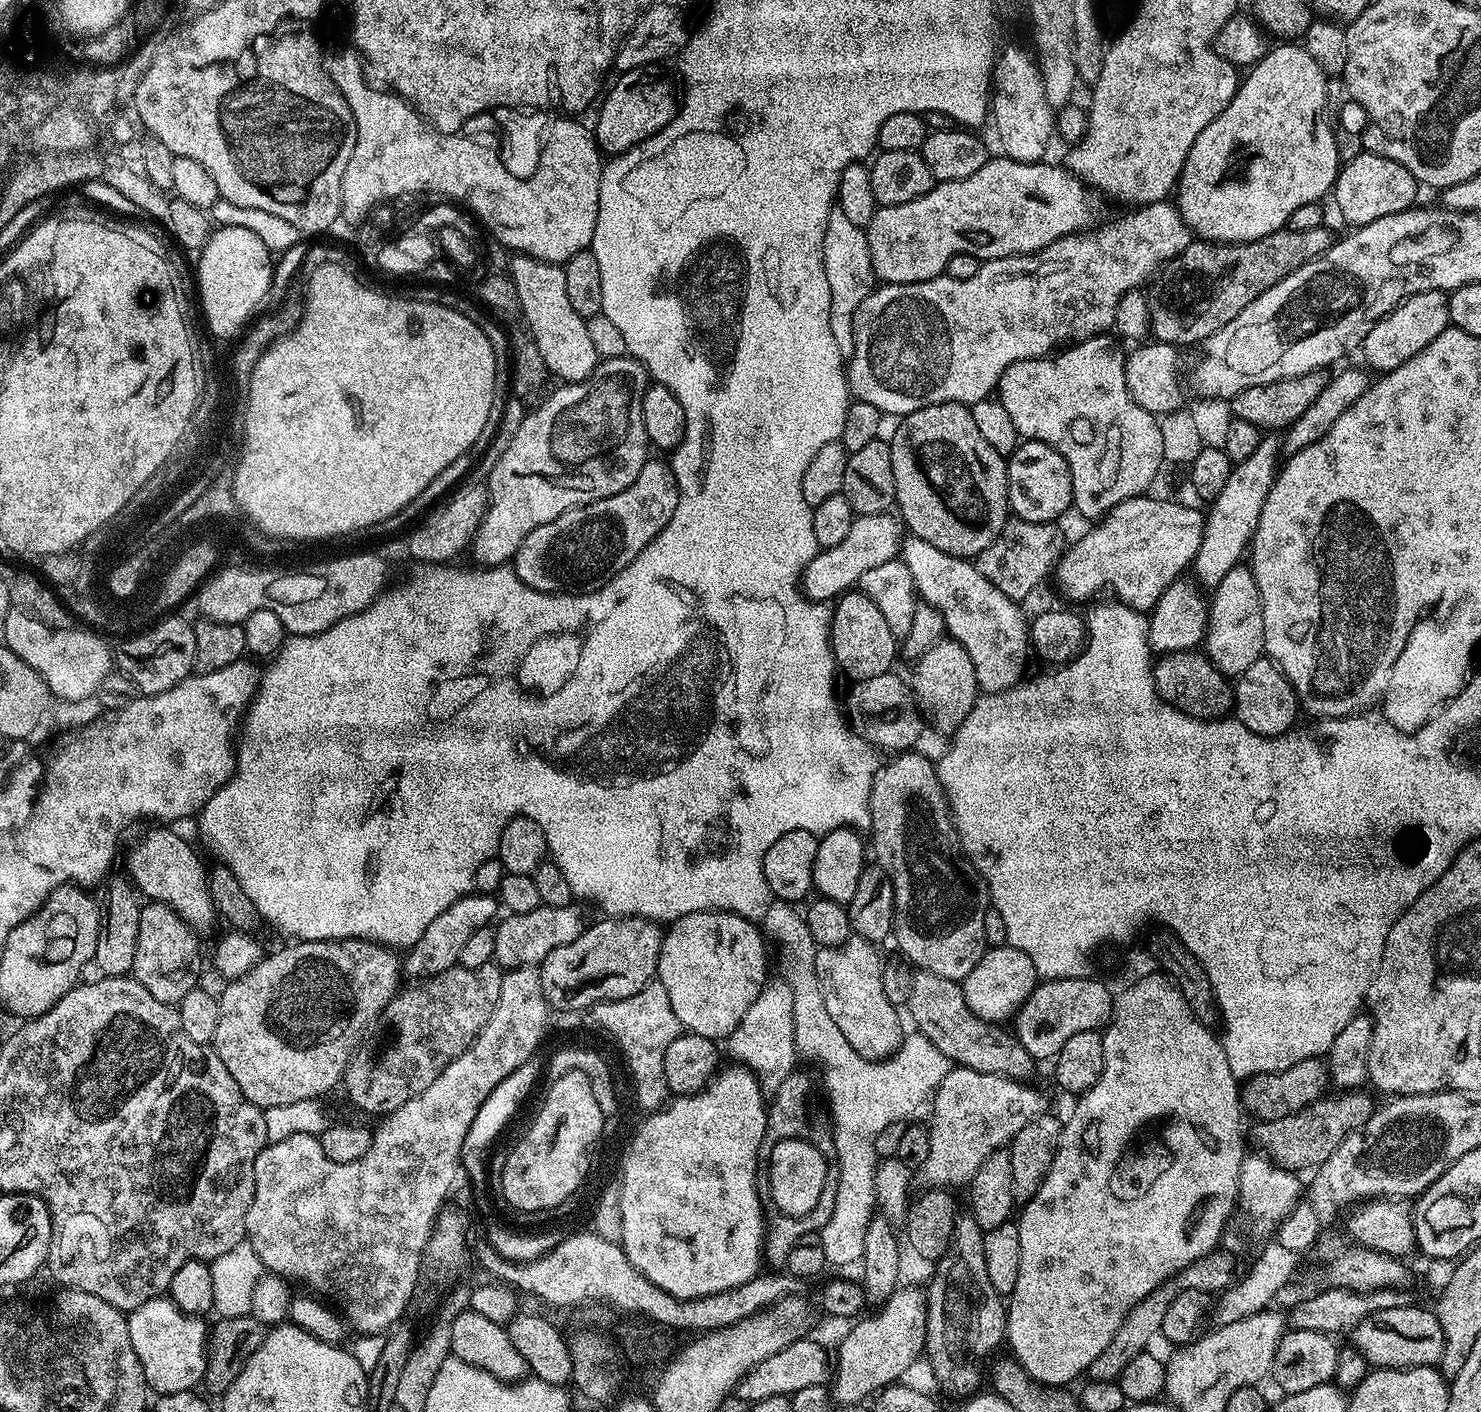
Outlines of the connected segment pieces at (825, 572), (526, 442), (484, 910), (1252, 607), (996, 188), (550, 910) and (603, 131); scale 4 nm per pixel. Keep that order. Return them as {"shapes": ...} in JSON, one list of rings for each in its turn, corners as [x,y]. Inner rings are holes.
{"shapes":[[[[883,512],[869,516],[857,516],[850,526],[846,539],[838,542],[838,546],[822,548],[814,559],[804,567],[802,573],[802,592],[812,602],[832,602],[855,589],[859,585],[862,574],[882,566],[882,562],[897,559],[902,543],[902,524],[895,515]]],[[[619,356],[613,360],[600,360],[589,379],[580,380],[577,384],[561,383],[556,386],[560,388],[554,389],[533,412],[531,409],[525,415],[522,426],[518,426],[518,431],[514,433],[514,439],[510,441],[510,446],[506,446],[506,454],[502,454],[502,458],[498,458],[498,466],[494,466],[494,470],[486,482],[488,509],[478,526],[478,530],[472,535],[470,545],[470,553],[472,552],[473,558],[477,560],[477,565],[507,565],[515,557],[516,551],[522,546],[522,542],[526,538],[526,534],[530,534],[530,530],[534,530],[540,524],[554,522],[554,518],[566,514],[572,508],[581,508],[584,504],[589,504],[595,500],[610,498],[610,494],[618,494],[618,490],[626,490],[626,486],[630,486],[630,482],[634,482],[634,478],[638,478],[638,470],[642,470],[644,463],[650,459],[648,435],[646,434],[646,426],[642,422],[642,398],[644,397],[644,389],[648,387],[649,383],[650,377],[644,365],[635,358]]],[[[473,891],[458,898],[458,902],[446,906],[446,910],[442,910],[442,914],[438,914],[438,918],[434,918],[434,922],[426,926],[422,938],[418,938],[418,942],[414,942],[411,948],[407,949],[402,962],[403,971],[407,975],[409,972],[412,978],[427,978],[457,967],[460,963],[462,946],[466,946],[467,940],[475,932],[489,927],[497,919],[496,912],[498,913],[498,900],[495,895]]],[[[1247,563],[1236,564],[1234,570],[1228,571],[1226,578],[1211,589],[1206,655],[1215,668],[1229,678],[1238,678],[1265,655],[1262,598],[1258,594],[1258,582]]],[[[1003,154],[997,156],[997,160],[996,157],[988,159],[975,174],[970,174],[970,178],[937,183],[926,194],[922,194],[922,198],[914,198],[914,202],[877,207],[872,221],[866,225],[866,231],[874,270],[884,284],[913,284],[932,280],[947,269],[954,254],[963,252],[976,256],[982,262],[1007,256],[1031,256],[1058,242],[1063,236],[1074,236],[1093,227],[1089,189],[1067,167],[1060,165],[1059,168],[1049,162],[1027,164],[1011,160]]],[[[572,903],[570,906],[550,906],[541,904],[538,910],[530,910],[530,914],[505,915],[495,925],[494,960],[501,969],[526,968],[544,963],[550,950],[558,950],[558,946],[566,946],[566,942],[574,942],[583,934],[586,919],[580,913],[581,905]]],[[[635,68],[633,72],[621,72],[615,77],[616,85],[608,92],[600,113],[594,123],[594,135],[599,144],[601,153],[609,157],[619,156],[622,152],[628,152],[635,144],[641,144],[646,138],[650,138],[658,130],[662,130],[676,117],[678,111],[678,92],[672,89],[672,84],[664,76],[659,76],[656,70]]]]}

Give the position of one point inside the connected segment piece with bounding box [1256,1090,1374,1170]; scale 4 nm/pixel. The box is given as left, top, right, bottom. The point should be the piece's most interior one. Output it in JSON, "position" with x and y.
{"position":[1304,1140]}

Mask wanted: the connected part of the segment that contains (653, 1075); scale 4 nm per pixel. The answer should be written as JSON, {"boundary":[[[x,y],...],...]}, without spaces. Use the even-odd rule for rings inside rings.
{"boundary":[[[653,982],[647,984],[642,990],[638,990],[638,994],[634,994],[630,998],[606,1000],[602,1004],[597,1004],[596,1016],[604,1020],[604,1024],[609,1026],[616,1036],[620,1036],[621,1043],[624,1044],[624,1048],[628,1051],[632,1069],[635,1069],[636,1081],[639,1081],[640,1084],[640,1096],[635,1103],[639,1107],[648,1108],[644,1110],[659,1109],[670,1096],[666,1086],[666,1074],[664,1073],[666,1046],[670,1046],[670,1042],[674,1042],[674,1038],[678,1038],[682,1034],[682,1029],[678,1022],[678,1014],[674,1014],[674,1006],[670,1006],[670,994],[666,994],[666,986]]]}

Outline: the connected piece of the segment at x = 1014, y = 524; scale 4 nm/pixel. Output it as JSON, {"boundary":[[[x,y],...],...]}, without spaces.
{"boundary":[[[1015,518],[1009,519],[1003,530],[975,557],[976,569],[986,578],[986,582],[994,582],[1006,598],[1017,602],[1024,599],[1043,582],[1048,576],[1048,571],[1057,567],[1058,561],[1065,551],[1064,536],[1056,529],[1055,523],[1043,524],[1042,522],[1026,522]]]}

